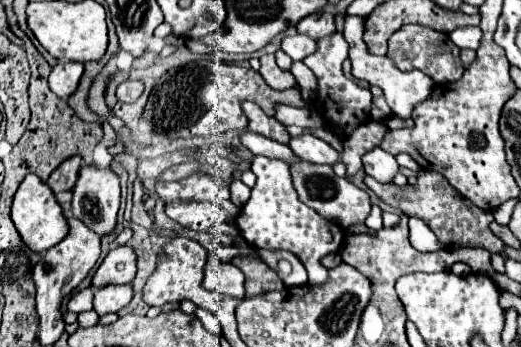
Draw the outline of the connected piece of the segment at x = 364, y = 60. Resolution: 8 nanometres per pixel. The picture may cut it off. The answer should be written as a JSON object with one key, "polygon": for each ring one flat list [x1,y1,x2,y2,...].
{"polygon":[[346,16,344,22,344,38,350,44,350,62,352,62,352,74,360,80,366,80,372,86,380,86,386,102,392,110,392,114,400,120,408,120,412,114,412,108,420,102,424,102,426,98,430,98,430,90,434,90,434,80,428,78,426,74,412,70,412,72,400,72,398,68,394,68,394,64,386,58,386,56,374,56,370,54,370,50,366,50,366,44,362,42,362,34,364,34,364,18,362,16]]}

